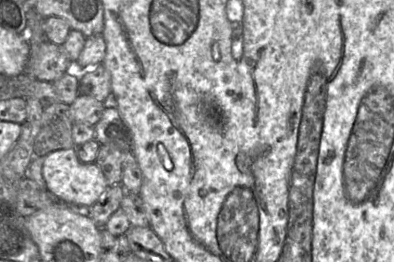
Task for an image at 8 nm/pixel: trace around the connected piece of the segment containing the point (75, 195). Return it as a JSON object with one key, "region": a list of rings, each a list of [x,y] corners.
{"region":[[[75,147],[53,151],[42,159],[42,163],[47,190],[54,198],[68,205],[90,208],[109,187],[100,167],[95,162],[82,162]]]}

